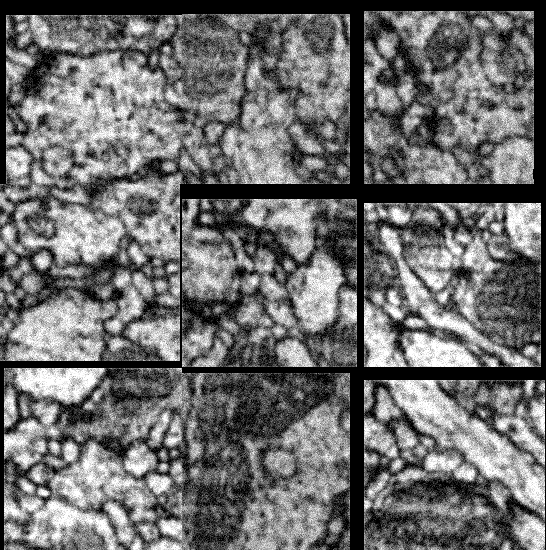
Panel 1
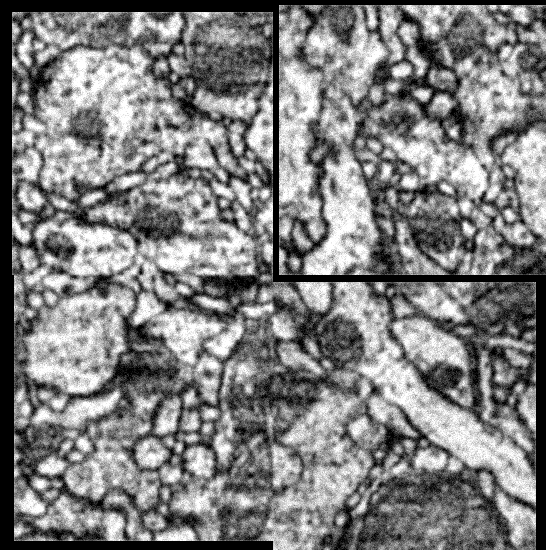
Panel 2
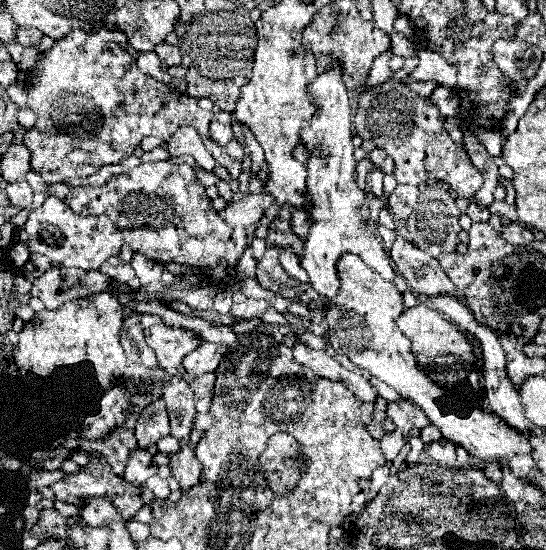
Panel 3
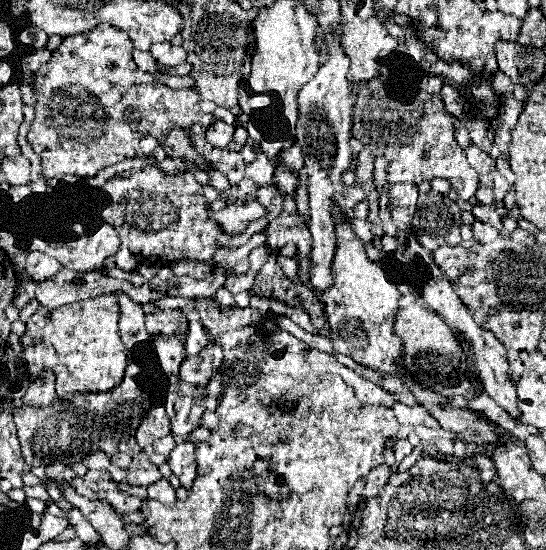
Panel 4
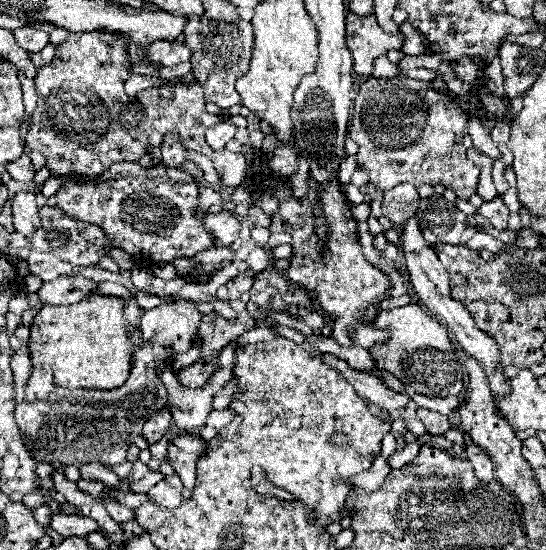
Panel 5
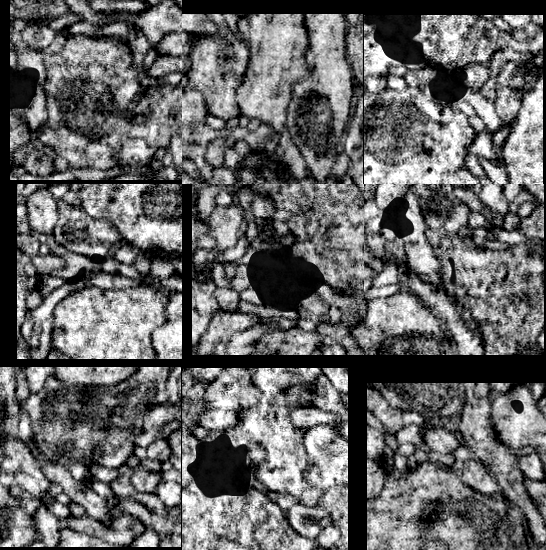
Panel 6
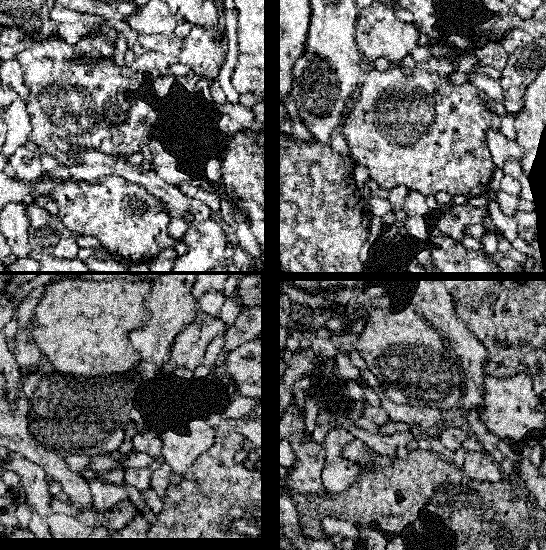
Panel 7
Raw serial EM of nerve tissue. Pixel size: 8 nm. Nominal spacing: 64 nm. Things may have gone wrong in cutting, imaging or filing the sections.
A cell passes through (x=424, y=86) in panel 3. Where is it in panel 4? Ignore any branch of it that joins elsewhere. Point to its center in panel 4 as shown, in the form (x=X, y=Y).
(x=432, y=84)

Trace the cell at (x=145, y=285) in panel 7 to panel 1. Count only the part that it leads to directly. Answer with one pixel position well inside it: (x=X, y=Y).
(x=54, y=349)

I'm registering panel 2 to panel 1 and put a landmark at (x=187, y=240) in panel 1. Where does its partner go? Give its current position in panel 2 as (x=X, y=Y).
(x=207, y=237)

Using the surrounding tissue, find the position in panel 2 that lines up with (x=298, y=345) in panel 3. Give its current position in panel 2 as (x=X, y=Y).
(x=287, y=352)

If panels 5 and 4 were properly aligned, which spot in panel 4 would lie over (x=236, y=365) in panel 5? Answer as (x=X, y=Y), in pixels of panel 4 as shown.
(x=236, y=365)

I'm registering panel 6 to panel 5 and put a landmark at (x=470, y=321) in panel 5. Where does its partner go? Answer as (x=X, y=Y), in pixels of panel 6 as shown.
(x=467, y=309)

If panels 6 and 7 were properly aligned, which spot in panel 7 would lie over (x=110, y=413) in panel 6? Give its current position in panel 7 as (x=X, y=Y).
(x=99, y=403)

